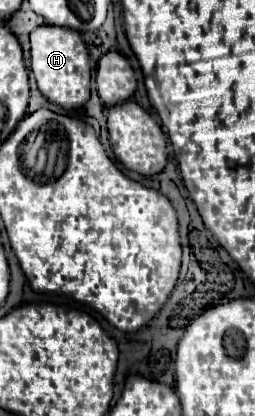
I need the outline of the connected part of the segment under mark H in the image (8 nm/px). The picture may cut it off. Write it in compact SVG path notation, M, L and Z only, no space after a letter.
M41 25L31 33L31 71L39 91L63 109L79 109L89 101L91 67L89 53L79 31L57 25Z

